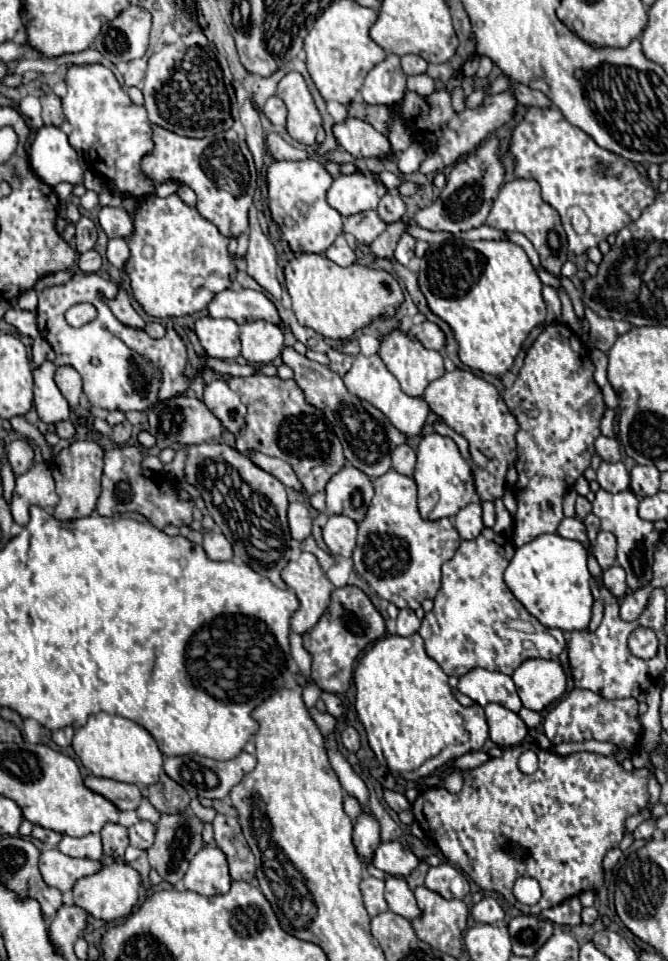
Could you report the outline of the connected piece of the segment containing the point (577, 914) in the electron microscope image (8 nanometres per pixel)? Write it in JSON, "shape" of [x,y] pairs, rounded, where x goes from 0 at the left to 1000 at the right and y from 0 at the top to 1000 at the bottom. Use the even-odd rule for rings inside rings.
{"shape":[[[852,933],[852,938],[843,938],[834,944],[813,947],[808,951],[811,955],[825,956],[834,963],[870,963],[870,938],[864,933]]]}

